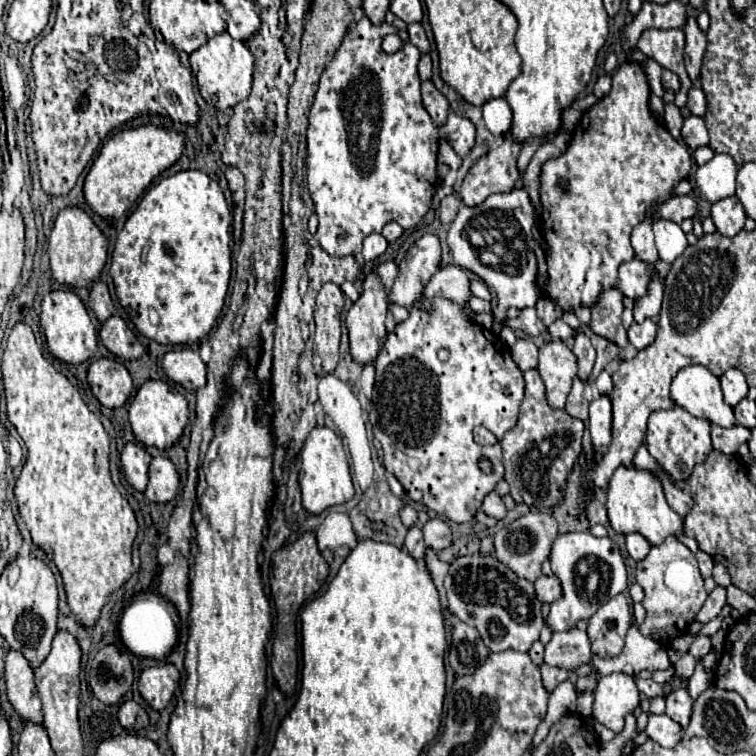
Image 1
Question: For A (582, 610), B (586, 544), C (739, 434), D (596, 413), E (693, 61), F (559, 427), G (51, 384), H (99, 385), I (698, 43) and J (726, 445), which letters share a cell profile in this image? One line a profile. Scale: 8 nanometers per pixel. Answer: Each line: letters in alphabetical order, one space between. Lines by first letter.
A B
C J
D
E I
F
G
H

